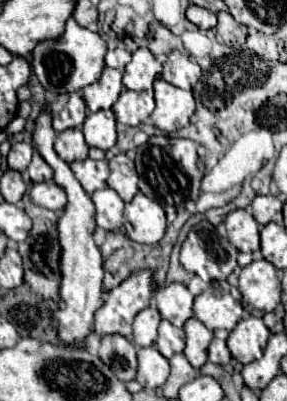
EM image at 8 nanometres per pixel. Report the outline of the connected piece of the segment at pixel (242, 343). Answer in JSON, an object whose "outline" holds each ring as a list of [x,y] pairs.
{"outline":[[[250,315],[248,319],[238,321],[238,325],[230,331],[226,345],[232,353],[232,357],[236,361],[240,361],[242,365],[246,365],[246,363],[262,357],[268,337],[270,337],[270,331],[264,325],[264,321],[260,317]]]}

